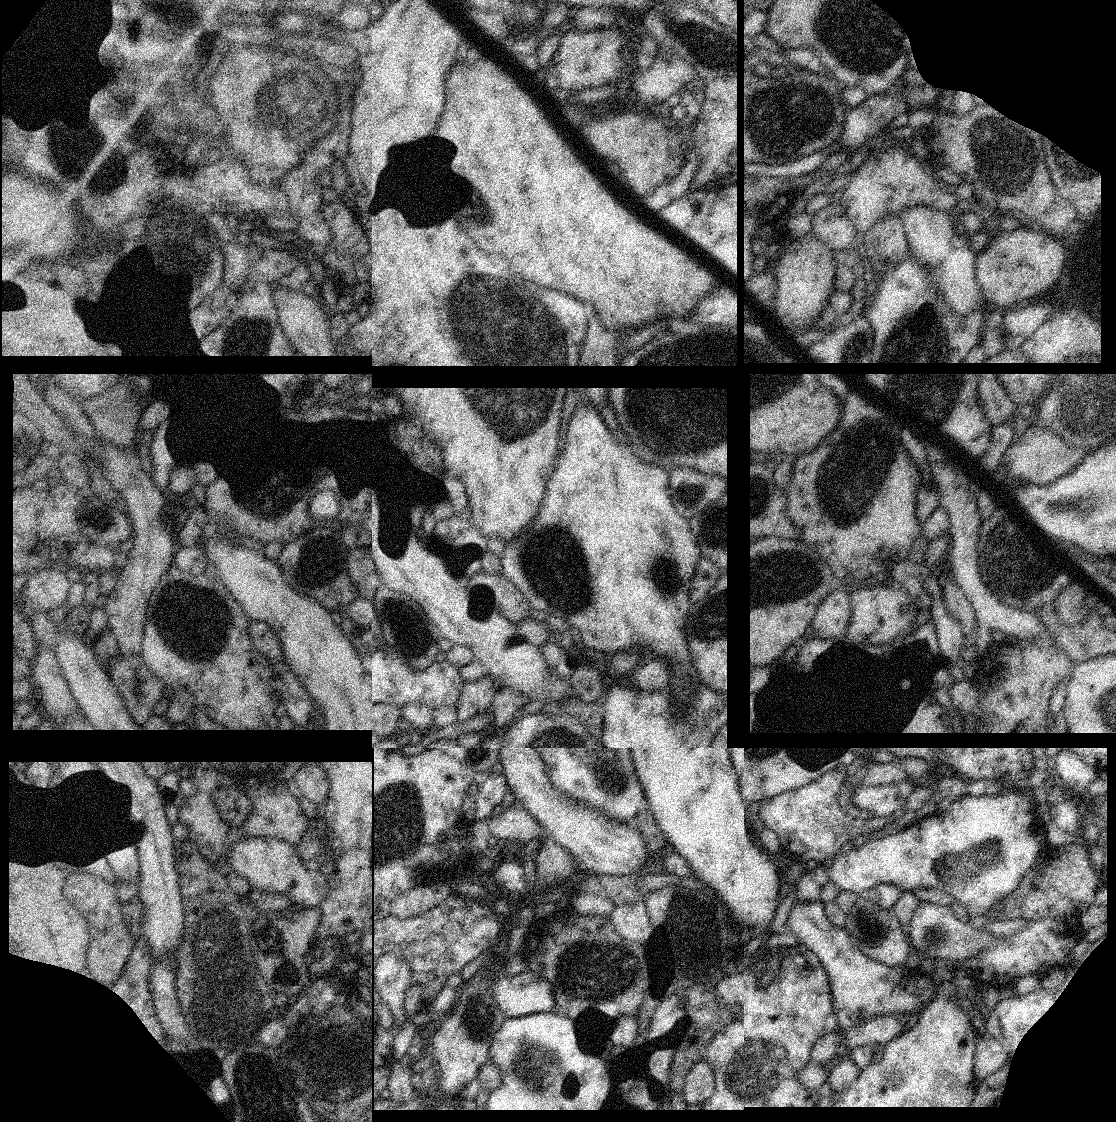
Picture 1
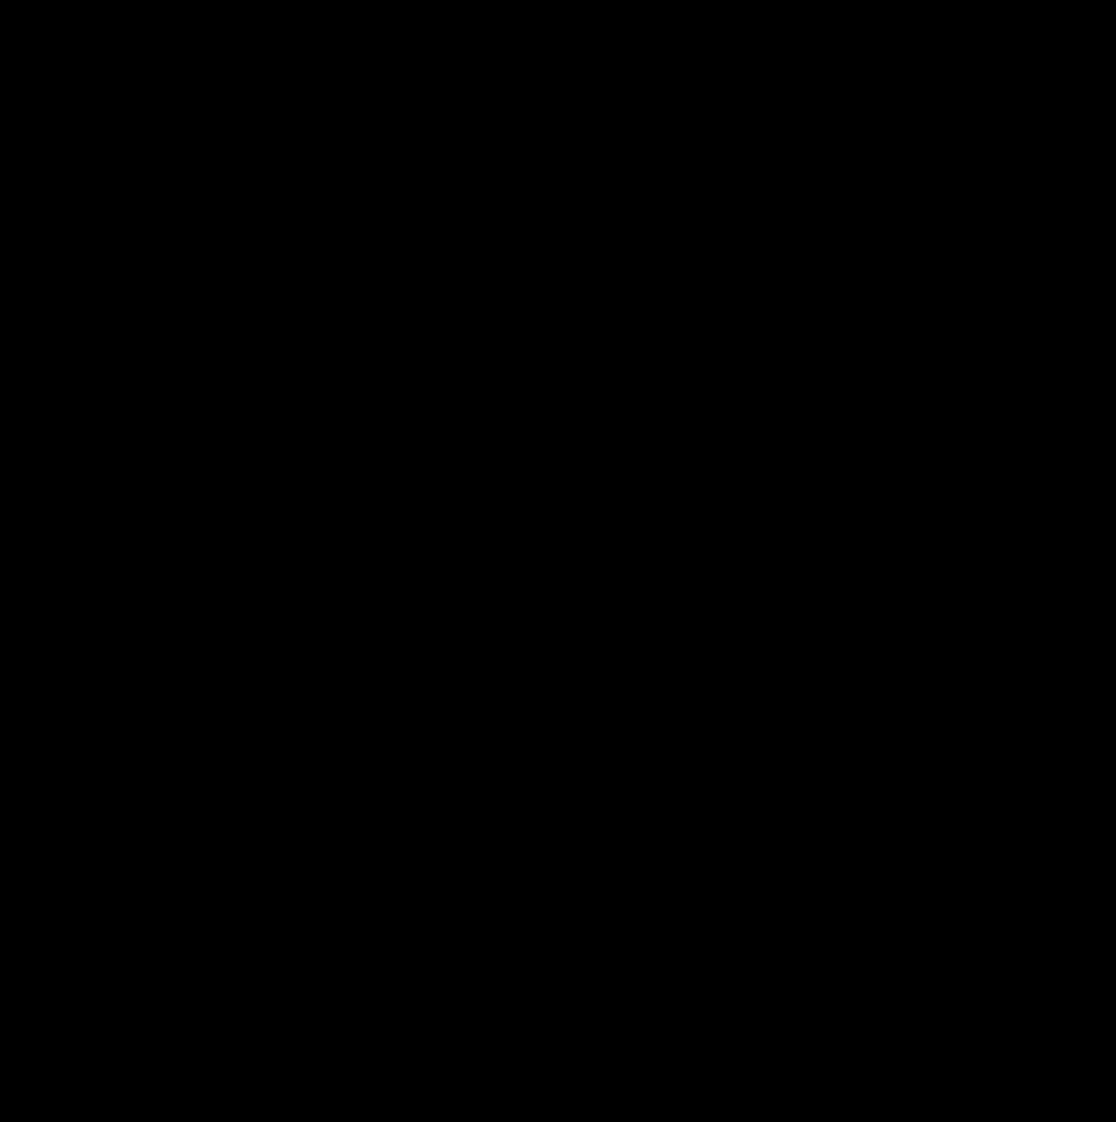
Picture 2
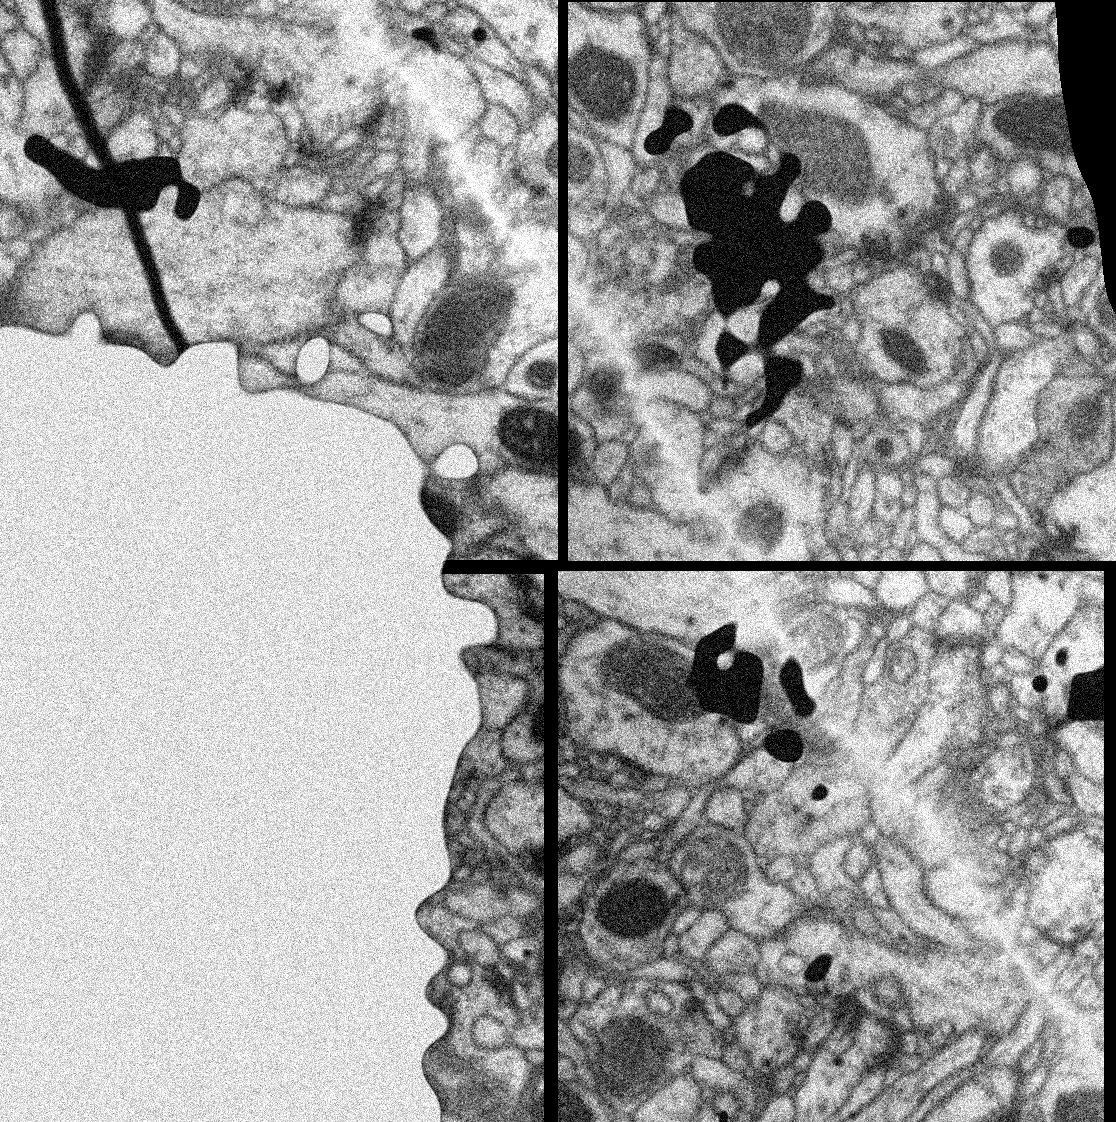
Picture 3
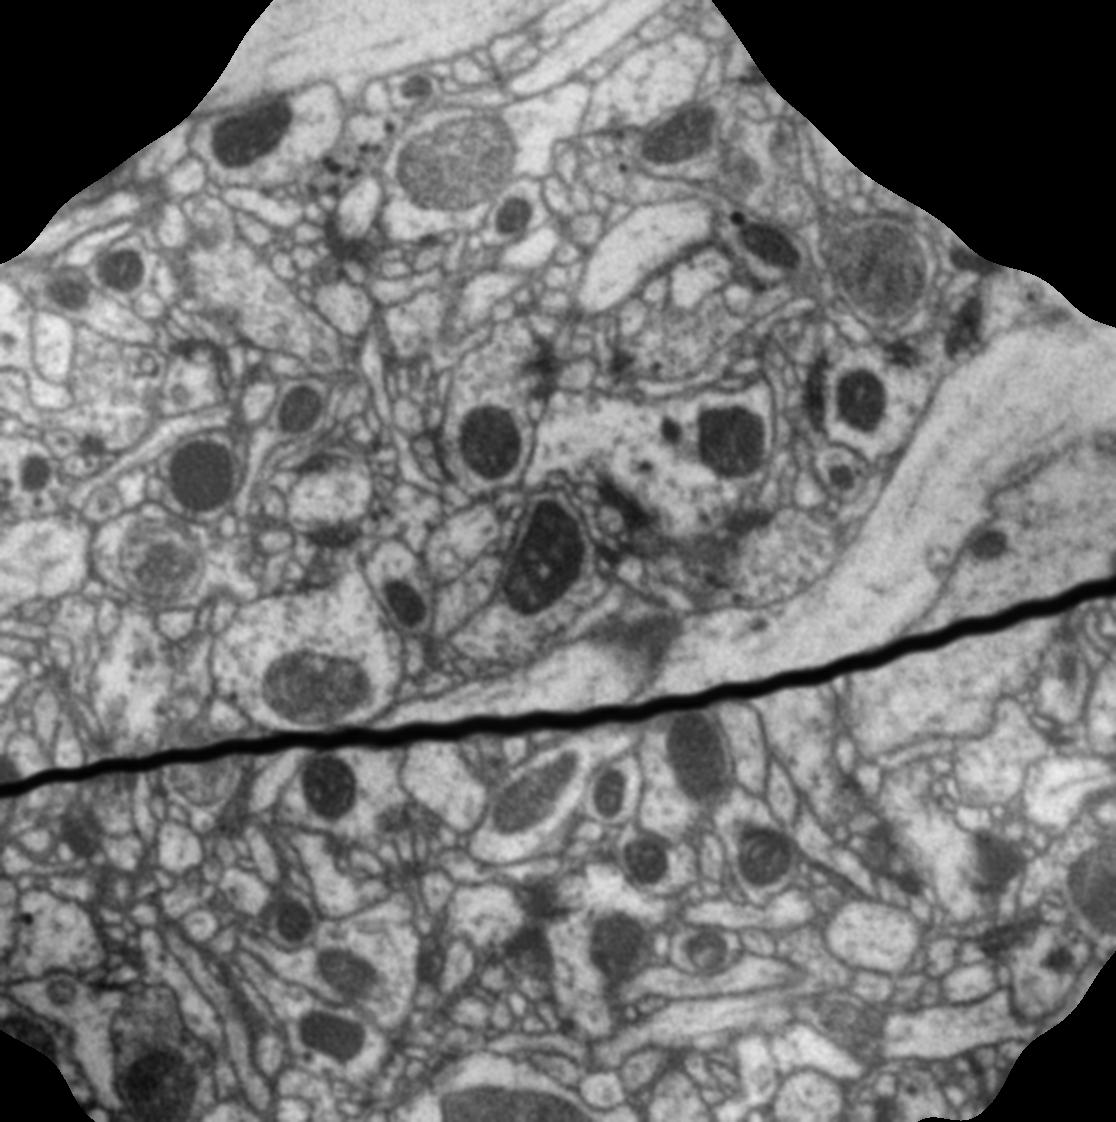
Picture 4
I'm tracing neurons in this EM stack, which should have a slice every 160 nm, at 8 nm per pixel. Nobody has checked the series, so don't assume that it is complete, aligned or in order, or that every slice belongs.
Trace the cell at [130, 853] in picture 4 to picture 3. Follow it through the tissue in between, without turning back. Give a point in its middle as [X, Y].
[924, 614]

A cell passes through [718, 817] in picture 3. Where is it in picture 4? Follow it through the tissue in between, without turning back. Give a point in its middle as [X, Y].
[175, 626]

